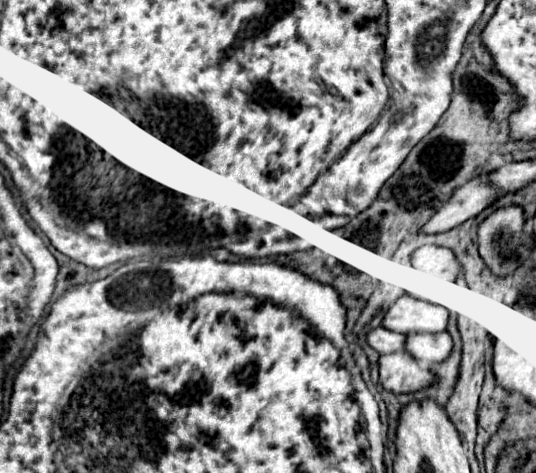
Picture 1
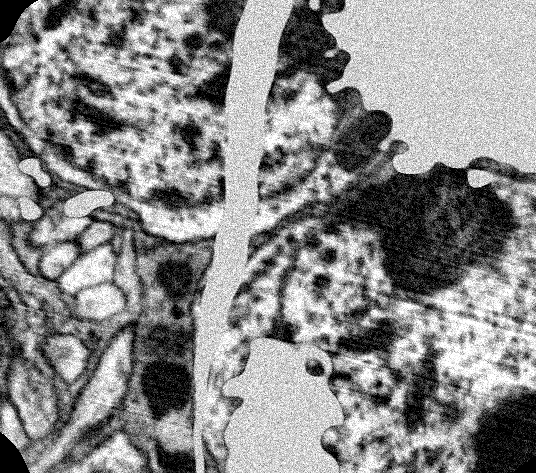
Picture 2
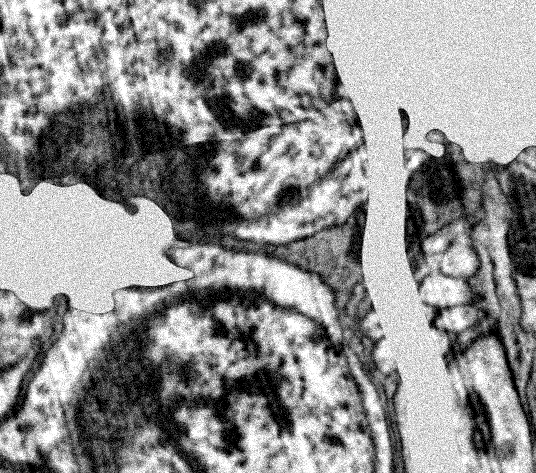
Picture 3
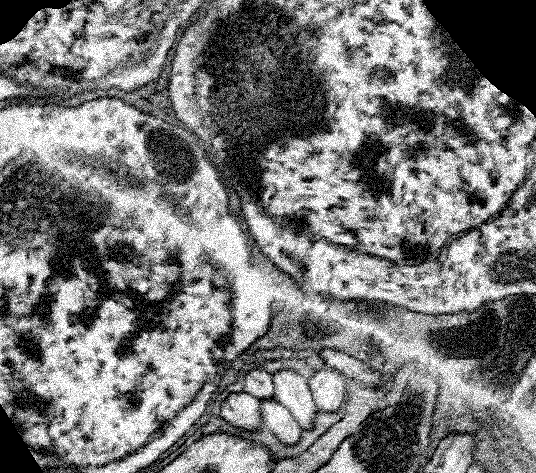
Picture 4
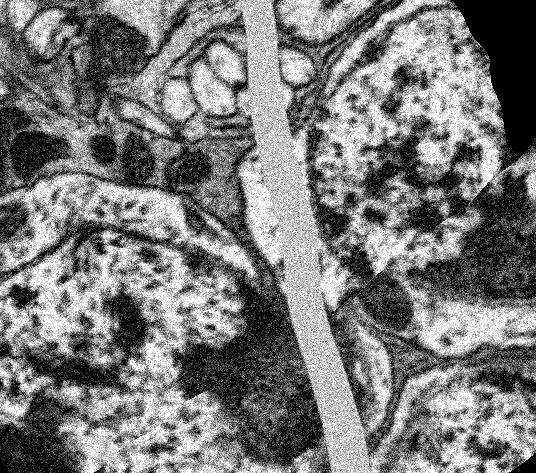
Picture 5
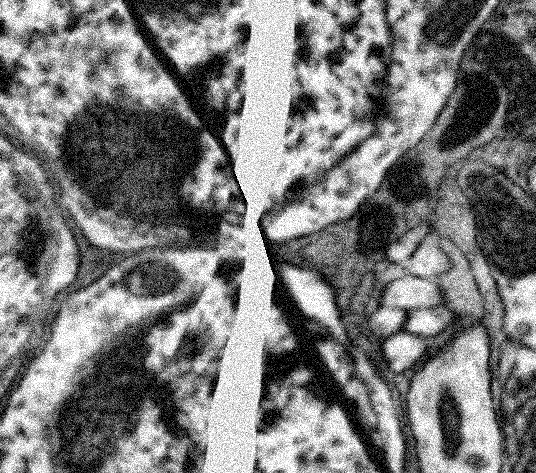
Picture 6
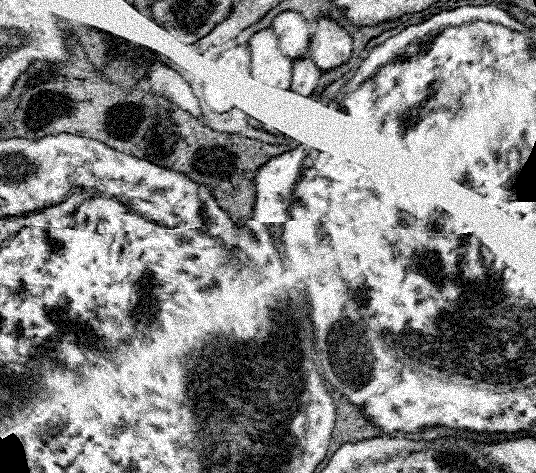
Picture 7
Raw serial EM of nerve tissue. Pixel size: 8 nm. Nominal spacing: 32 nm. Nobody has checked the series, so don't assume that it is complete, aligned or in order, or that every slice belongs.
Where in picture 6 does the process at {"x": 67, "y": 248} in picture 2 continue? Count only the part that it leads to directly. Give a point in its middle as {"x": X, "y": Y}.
{"x": 426, "y": 322}

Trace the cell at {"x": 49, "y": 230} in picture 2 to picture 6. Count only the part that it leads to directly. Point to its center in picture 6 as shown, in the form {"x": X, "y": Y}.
{"x": 404, "y": 350}

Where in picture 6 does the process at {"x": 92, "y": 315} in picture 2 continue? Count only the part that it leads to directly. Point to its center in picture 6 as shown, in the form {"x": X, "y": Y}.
{"x": 429, "y": 262}

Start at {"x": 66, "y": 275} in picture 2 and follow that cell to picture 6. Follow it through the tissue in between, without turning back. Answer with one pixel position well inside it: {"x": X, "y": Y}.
{"x": 411, "y": 292}

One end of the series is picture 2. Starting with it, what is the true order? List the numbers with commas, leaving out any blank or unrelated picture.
2, 1, 7, 5, 4, 3, 6

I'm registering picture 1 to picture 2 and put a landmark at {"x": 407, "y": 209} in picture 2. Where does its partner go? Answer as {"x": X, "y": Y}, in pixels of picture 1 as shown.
{"x": 139, "y": 206}

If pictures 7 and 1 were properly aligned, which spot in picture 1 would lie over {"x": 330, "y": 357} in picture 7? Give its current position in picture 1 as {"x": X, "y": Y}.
{"x": 145, "y": 269}

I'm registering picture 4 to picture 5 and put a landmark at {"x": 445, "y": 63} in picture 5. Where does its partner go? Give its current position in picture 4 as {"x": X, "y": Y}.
{"x": 91, "y": 412}

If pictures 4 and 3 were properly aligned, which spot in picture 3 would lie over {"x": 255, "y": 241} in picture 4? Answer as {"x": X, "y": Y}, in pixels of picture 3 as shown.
{"x": 271, "y": 245}

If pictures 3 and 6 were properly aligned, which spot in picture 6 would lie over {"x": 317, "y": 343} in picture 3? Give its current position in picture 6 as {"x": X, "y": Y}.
{"x": 323, "y": 342}

